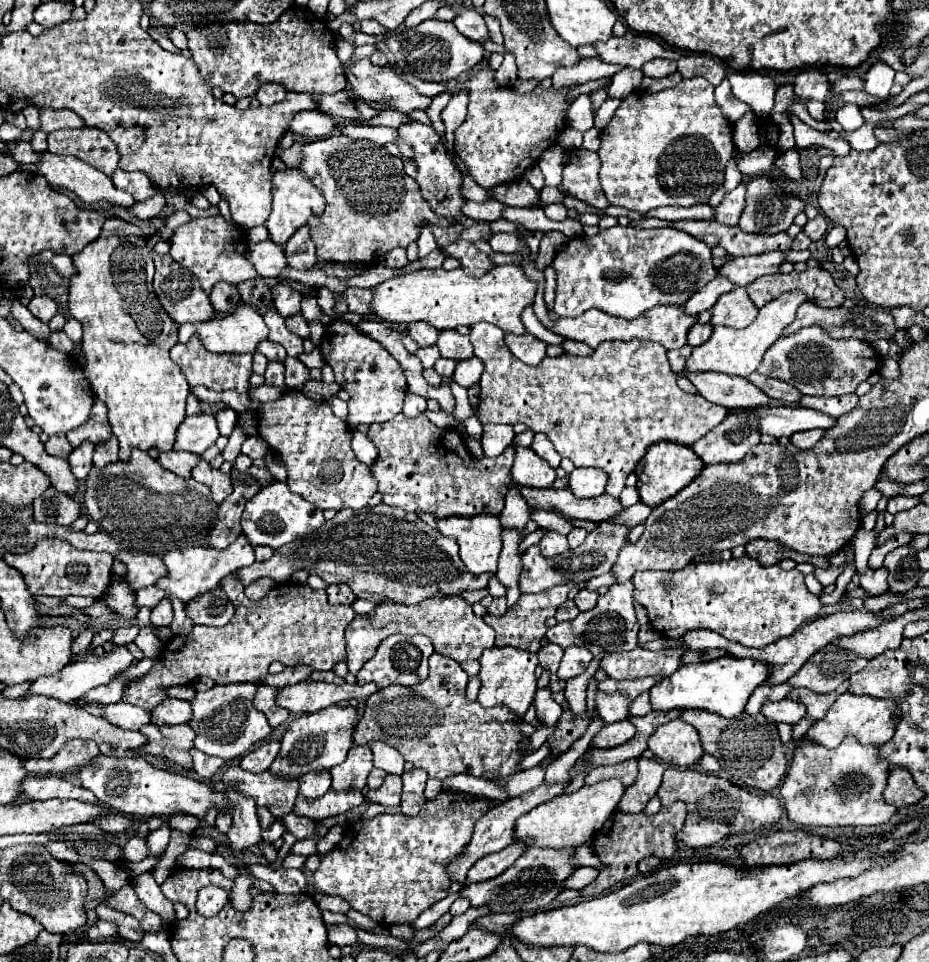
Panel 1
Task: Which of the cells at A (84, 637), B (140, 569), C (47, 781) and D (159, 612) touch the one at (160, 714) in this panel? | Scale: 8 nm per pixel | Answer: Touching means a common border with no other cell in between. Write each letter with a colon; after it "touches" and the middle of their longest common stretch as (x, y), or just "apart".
A: apart
B: apart
C: apart
D: apart

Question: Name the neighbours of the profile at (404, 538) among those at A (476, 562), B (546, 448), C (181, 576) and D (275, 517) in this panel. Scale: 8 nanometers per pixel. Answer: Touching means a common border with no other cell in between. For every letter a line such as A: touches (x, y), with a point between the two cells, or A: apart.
A: touches (459, 554)
B: apart
C: touches (246, 566)
D: touches (301, 536)

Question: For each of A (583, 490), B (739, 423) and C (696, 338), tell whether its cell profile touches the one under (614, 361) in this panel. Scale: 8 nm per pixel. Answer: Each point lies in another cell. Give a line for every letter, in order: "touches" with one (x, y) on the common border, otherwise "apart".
A: touches (599, 469)
B: touches (709, 430)
C: apart

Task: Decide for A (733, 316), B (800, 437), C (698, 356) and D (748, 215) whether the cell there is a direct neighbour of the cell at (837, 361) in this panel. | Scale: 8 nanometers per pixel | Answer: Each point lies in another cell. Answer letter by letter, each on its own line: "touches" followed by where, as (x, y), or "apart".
A: apart
B: apart
C: touches (765, 353)
D: apart

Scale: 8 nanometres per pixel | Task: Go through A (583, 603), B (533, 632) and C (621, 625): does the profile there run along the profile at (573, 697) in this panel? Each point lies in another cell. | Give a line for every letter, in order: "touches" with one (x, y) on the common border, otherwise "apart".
A: apart
B: apart
C: touches (600, 654)

